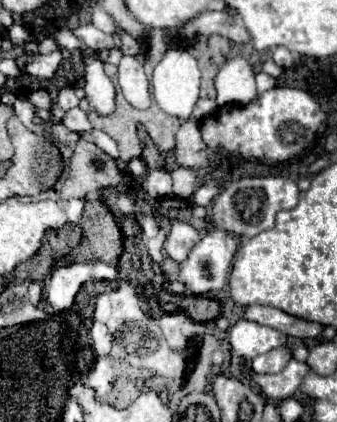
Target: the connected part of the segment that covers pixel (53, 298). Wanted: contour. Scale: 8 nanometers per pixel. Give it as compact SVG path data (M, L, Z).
M89 262L89 264L71 264L71 266L57 268L47 288L47 302L53 306L55 312L71 308L81 284L93 278L106 281L117 280L117 267L105 262Z

